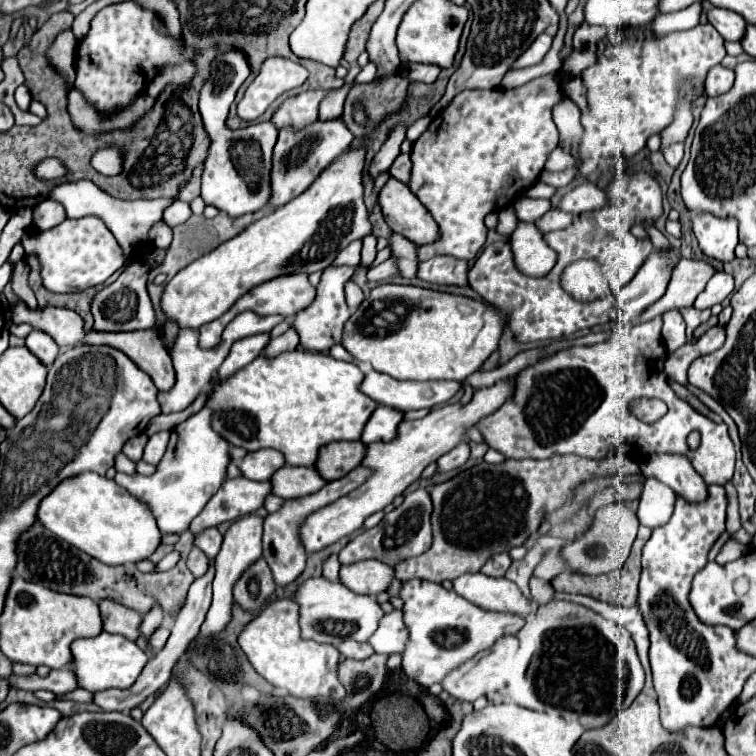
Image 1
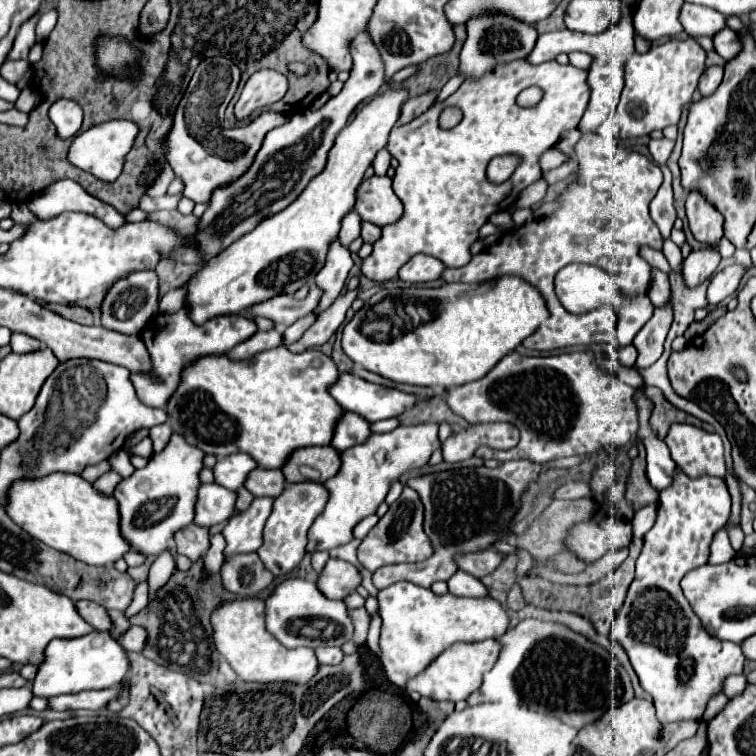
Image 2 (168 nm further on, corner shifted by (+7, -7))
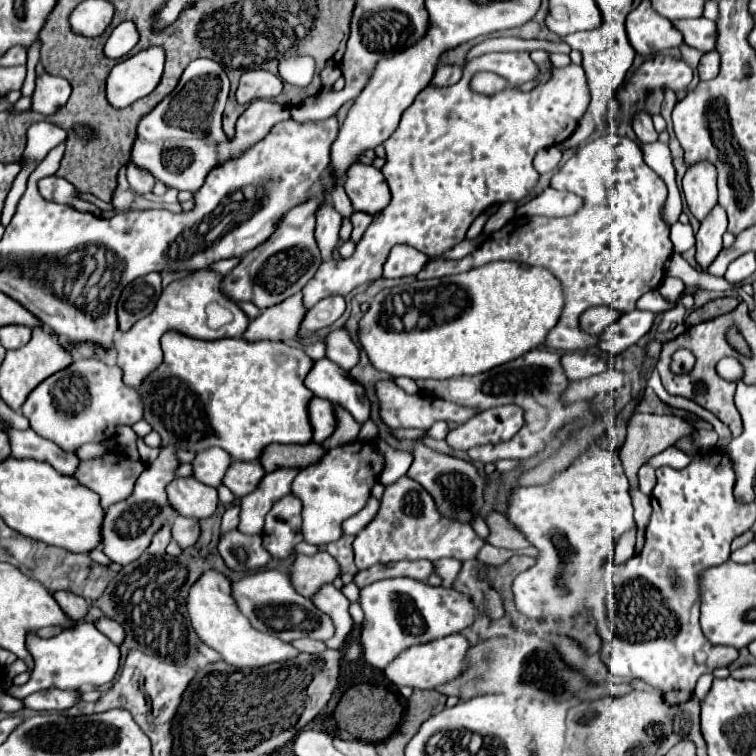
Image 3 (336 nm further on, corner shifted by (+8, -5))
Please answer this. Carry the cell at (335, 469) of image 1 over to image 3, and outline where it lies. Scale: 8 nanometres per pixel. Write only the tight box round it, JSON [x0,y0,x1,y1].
[259,443,325,473]

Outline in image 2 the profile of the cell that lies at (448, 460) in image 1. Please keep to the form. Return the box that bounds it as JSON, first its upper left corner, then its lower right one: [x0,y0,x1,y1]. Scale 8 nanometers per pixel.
[442,423,520,463]

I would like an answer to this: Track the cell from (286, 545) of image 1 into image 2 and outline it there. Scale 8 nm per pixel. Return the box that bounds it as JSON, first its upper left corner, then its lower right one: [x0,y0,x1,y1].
[258,481,328,577]

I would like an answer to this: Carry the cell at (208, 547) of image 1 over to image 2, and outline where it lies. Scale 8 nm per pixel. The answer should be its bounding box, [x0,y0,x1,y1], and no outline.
[174,523,210,561]

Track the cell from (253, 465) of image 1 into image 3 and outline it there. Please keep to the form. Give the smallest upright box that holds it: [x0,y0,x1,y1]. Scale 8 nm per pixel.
[193,447,231,487]

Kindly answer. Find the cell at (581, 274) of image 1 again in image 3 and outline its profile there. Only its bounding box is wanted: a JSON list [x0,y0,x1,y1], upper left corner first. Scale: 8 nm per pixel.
[599,309,655,355]

